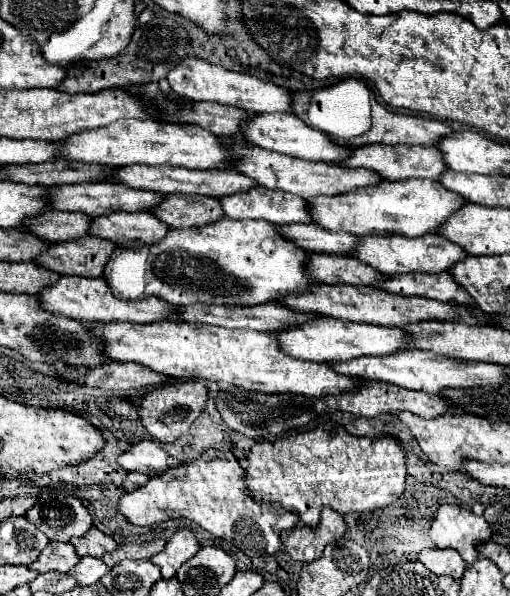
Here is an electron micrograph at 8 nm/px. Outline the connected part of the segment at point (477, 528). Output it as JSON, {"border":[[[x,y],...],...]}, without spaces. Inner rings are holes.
{"border":[[[443,504],[431,524],[431,540],[439,548],[455,548],[467,564],[477,558],[475,546],[491,538],[491,528],[483,516],[455,504]]]}

